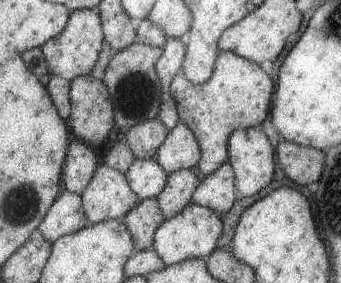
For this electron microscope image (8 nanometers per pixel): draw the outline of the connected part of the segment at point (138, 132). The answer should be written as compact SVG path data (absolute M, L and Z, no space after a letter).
M151 119L128 129L124 140L134 159L153 159L167 135L159 120Z

